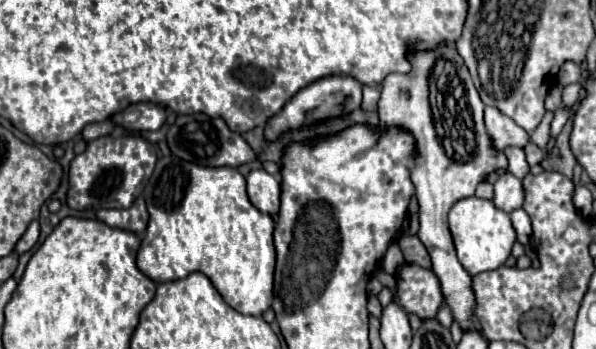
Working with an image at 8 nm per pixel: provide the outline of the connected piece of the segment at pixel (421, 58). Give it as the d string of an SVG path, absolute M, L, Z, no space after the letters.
M442 42L434 50L410 50L408 62L412 66L410 72L388 74L384 78L382 98L378 104L380 126L402 126L416 138L412 182L420 202L418 238L432 258L432 270L442 284L446 304L452 308L462 330L468 330L474 328L470 322L470 316L474 314L474 292L470 288L472 276L456 258L446 218L454 202L474 196L476 186L486 178L486 174L500 168L498 156L502 152L490 148L490 138L482 118L484 104L454 44Z

